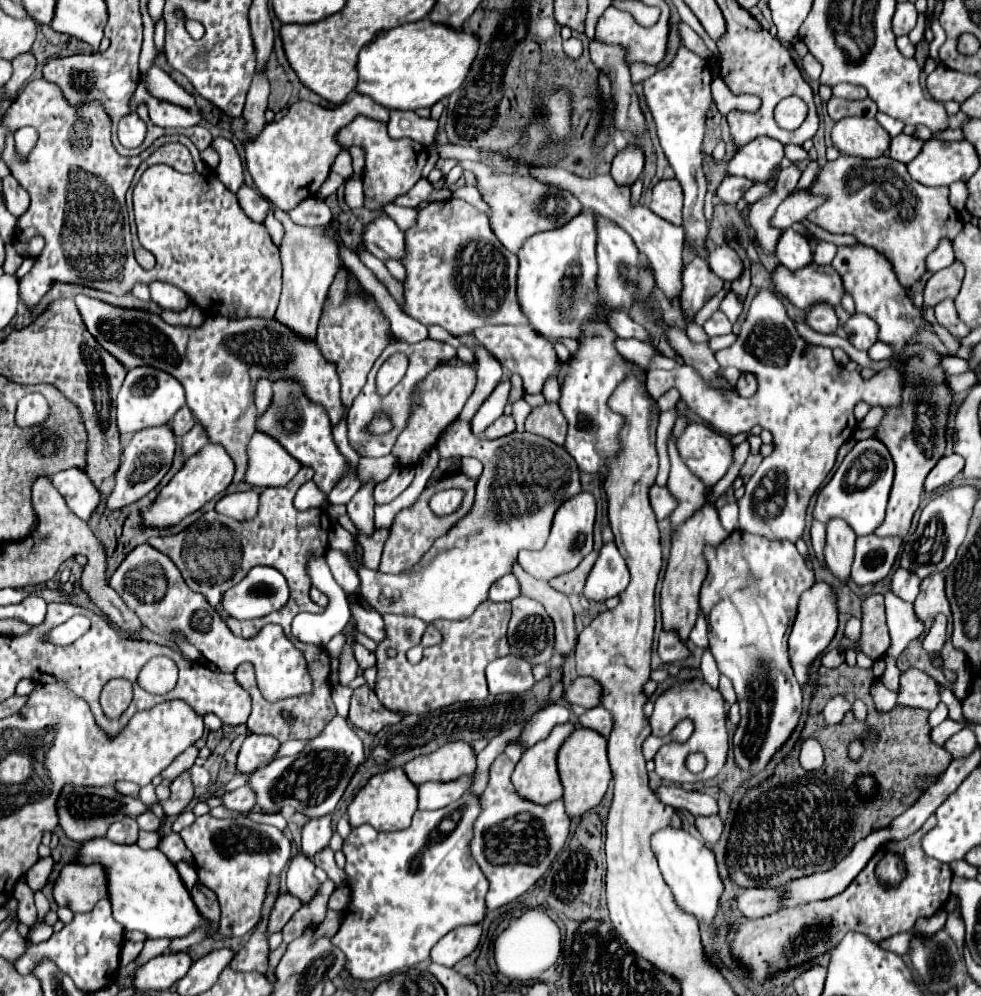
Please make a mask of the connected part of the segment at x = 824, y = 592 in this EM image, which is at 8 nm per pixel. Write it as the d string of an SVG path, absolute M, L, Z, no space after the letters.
M820 581L814 583L814 587L810 587L802 599L800 599L800 607L798 607L798 615L788 639L788 655L790 655L790 663L794 669L794 675L798 679L800 685L808 685L810 681L810 665L822 655L822 651L830 645L834 633L838 627L838 611L834 605L834 593L828 587L828 583Z

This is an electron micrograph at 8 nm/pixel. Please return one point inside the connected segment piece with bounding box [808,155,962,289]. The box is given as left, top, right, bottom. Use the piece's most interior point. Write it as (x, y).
(904, 219)

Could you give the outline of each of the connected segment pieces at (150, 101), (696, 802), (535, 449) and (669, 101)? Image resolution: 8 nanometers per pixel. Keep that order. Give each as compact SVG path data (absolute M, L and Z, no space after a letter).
M146 79L140 81L140 85L136 87L130 101L132 101L132 105L144 103L150 111L152 123L158 125L158 127L192 127L192 125L198 125L202 121L200 111L192 111L192 109L180 107L180 105L172 105L168 101L160 101L154 95L150 95L150 91L146 87Z
M660 787L656 789L660 795L662 803L668 803L676 809L688 809L694 817L702 815L718 815L718 805L716 799L712 799L710 795L704 793L696 793L696 791L684 791L680 787Z
M454 421L450 427L442 433L438 439L436 448L441 459L450 457L474 457L484 465L484 471L476 483L476 497L474 507L464 515L446 535L442 535L434 547L420 559L418 565L414 565L410 571L402 575L386 575L378 571L370 571L363 566L363 549L355 537L357 550L358 575L360 575L360 593L362 597L382 615L386 613L398 613L398 615L414 615L426 623L432 623L436 619L448 619L448 621L460 621L470 617L480 603L488 599L490 587L502 576L510 574L514 563L518 561L518 551L538 551L546 545L546 539L550 535L550 523L554 519L554 511L558 507L578 495L582 491L580 485L580 469L574 463L572 455L560 447L550 443L548 439L540 435L532 435L528 431L524 433L510 433L502 439L476 439L470 433L470 423L466 421Z
M682 39L672 63L666 65L664 69L658 69L652 77L642 81L644 99L654 117L660 145L666 153L670 167L676 173L676 179L684 189L684 211L682 211L682 227L686 233L684 243L696 257L704 261L708 255L708 221L704 217L706 177L702 171L702 157L704 157L702 141L704 141L708 111L714 103L710 83L712 83L712 73L708 61L696 55L694 51L690 51L682 43Z

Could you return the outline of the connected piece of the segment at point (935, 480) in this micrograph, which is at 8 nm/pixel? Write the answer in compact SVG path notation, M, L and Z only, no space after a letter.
M954 453L944 455L940 459L940 463L934 465L934 469L928 473L926 483L924 483L924 491L930 493L942 485L948 485L962 471L962 467L964 467L964 459L960 455L954 455Z

